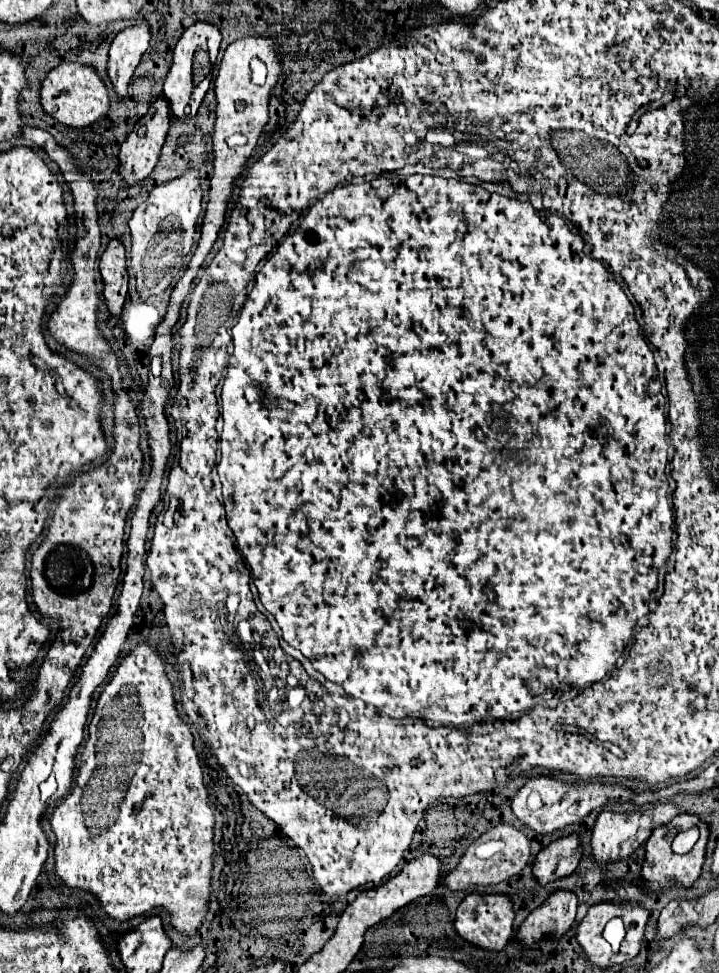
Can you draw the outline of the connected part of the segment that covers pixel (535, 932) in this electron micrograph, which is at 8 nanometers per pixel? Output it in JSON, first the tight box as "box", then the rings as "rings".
{"box":[519,889,577,945],"rings":[[[559,889],[551,893],[535,911],[519,927],[519,941],[525,945],[533,945],[541,937],[561,937],[575,921],[577,899],[573,891]]]}

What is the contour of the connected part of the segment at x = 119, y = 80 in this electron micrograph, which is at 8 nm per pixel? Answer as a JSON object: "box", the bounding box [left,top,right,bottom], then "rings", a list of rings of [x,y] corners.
{"box":[109,21,151,97],"rings":[[[141,21],[129,29],[123,29],[115,35],[109,49],[109,79],[117,89],[119,97],[127,95],[127,83],[139,65],[143,53],[151,41],[151,27],[147,21]]]}

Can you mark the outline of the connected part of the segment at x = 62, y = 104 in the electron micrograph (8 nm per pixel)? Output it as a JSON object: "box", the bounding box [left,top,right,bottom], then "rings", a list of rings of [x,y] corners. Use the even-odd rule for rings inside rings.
{"box":[41,61,111,127],"rings":[[[63,61],[55,69],[51,69],[49,75],[45,77],[41,85],[41,105],[49,115],[53,115],[63,125],[87,127],[99,117],[109,113],[111,101],[109,101],[109,91],[95,67]]]}

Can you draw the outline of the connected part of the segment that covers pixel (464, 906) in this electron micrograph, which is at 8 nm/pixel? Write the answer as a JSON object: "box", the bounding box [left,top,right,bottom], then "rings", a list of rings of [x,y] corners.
{"box":[455,893,515,951],"rings":[[[469,893],[457,909],[455,929],[463,939],[479,947],[501,951],[507,945],[507,941],[513,937],[513,921],[515,921],[515,909],[513,909],[513,899],[509,893],[491,893],[491,895]]]}

